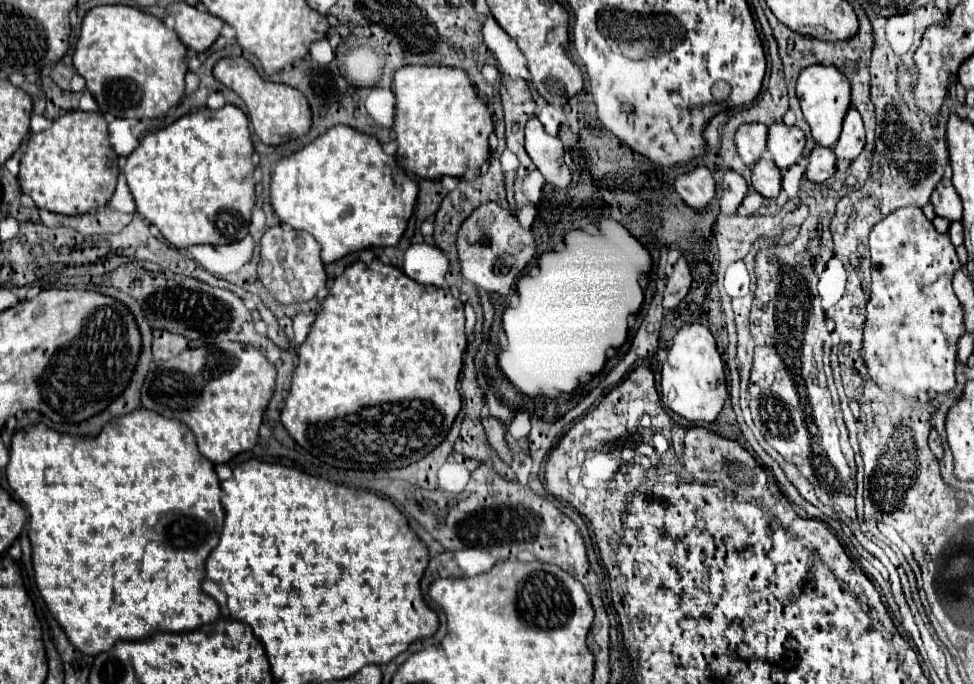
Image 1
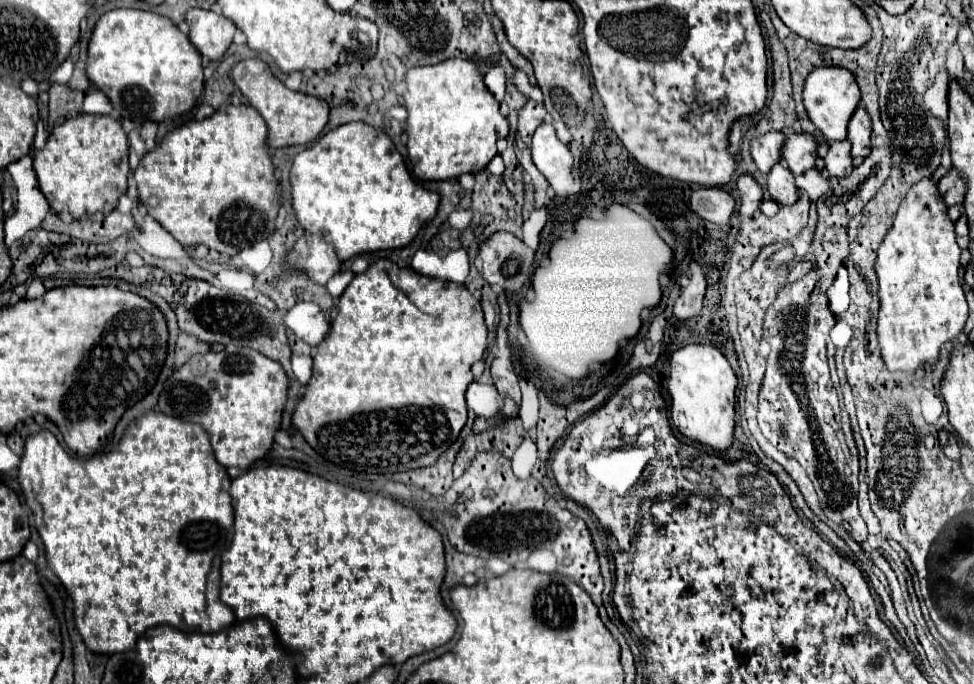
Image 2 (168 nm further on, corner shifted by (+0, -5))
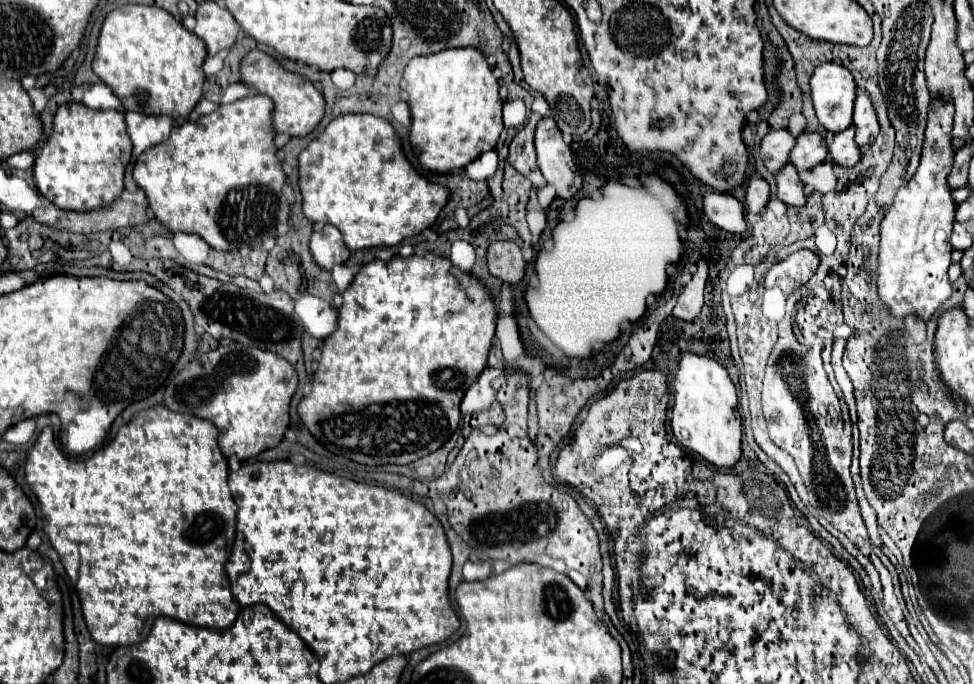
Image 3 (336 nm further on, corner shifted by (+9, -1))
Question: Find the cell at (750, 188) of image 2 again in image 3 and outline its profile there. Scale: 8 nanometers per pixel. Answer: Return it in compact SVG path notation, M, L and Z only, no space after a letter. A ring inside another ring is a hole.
M753 175L749 181L747 181L747 211L751 215L757 215L761 209L765 209L767 201L769 201L769 195L771 195L771 189L769 189L769 183L759 177L759 175Z

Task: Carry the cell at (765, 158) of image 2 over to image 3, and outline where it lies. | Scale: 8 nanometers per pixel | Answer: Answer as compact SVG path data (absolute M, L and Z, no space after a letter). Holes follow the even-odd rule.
M787 129L769 131L761 141L761 157L771 173L777 173L789 163L789 153L795 145L795 137Z

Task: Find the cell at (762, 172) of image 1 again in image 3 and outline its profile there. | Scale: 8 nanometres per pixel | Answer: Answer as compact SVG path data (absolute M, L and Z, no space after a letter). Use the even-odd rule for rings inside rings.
M787 163L779 173L777 173L777 197L787 203L787 205L795 205L795 207L803 207L807 203L807 197L803 193L803 183L799 179L797 169Z

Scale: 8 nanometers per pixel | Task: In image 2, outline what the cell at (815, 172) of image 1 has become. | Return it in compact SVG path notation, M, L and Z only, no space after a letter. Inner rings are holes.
M838 141L830 143L828 153L824 157L824 169L832 177L846 177L852 171L852 157L850 157L850 143Z

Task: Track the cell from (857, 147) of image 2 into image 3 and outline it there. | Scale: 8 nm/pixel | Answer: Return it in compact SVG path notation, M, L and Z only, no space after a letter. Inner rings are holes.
M861 91L855 99L855 115L853 115L853 125L857 127L857 145L867 147L873 143L873 139L879 135L879 121L877 113L873 109L871 97L867 91Z

